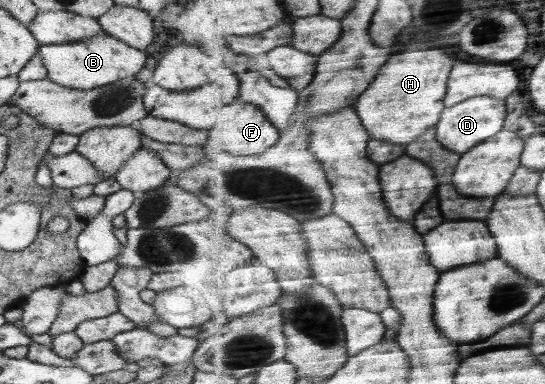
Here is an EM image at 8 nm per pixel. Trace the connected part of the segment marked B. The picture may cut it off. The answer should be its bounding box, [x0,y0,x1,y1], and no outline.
[38,33,147,91]

